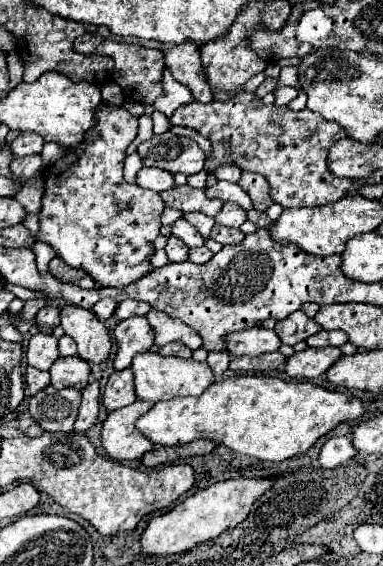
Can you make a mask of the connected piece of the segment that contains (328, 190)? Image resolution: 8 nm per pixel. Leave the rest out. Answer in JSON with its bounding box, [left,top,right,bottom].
[171,92,359,208]

